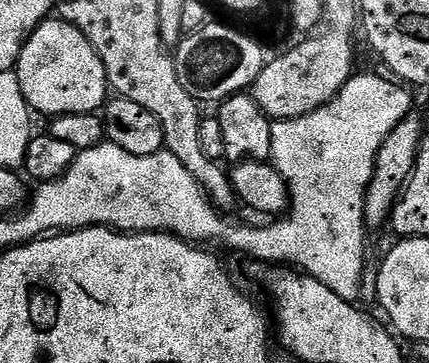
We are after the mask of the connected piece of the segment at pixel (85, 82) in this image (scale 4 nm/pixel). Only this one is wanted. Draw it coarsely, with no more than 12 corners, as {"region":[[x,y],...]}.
{"region":[[48,17],[17,63],[36,115],[93,114],[105,64],[76,26]]}

